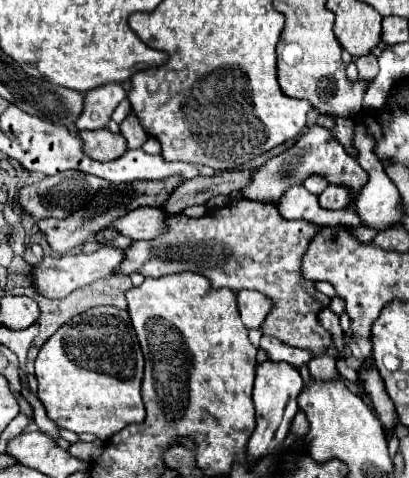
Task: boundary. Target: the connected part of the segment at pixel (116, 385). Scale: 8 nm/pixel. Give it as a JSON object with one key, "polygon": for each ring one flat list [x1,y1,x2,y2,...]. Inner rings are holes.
{"polygon":[[99,306,69,320,39,350,39,356,35,360,35,378,39,382,37,398,45,406,47,416,61,430,71,430,75,434,89,432,97,438,111,438,125,426,141,424,145,420,145,406,141,400,143,354,127,310]]}

